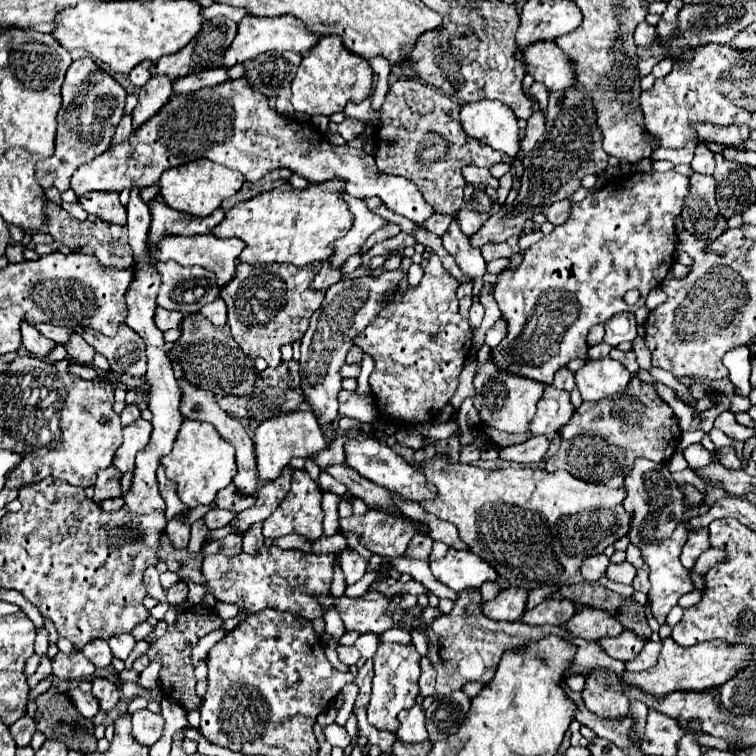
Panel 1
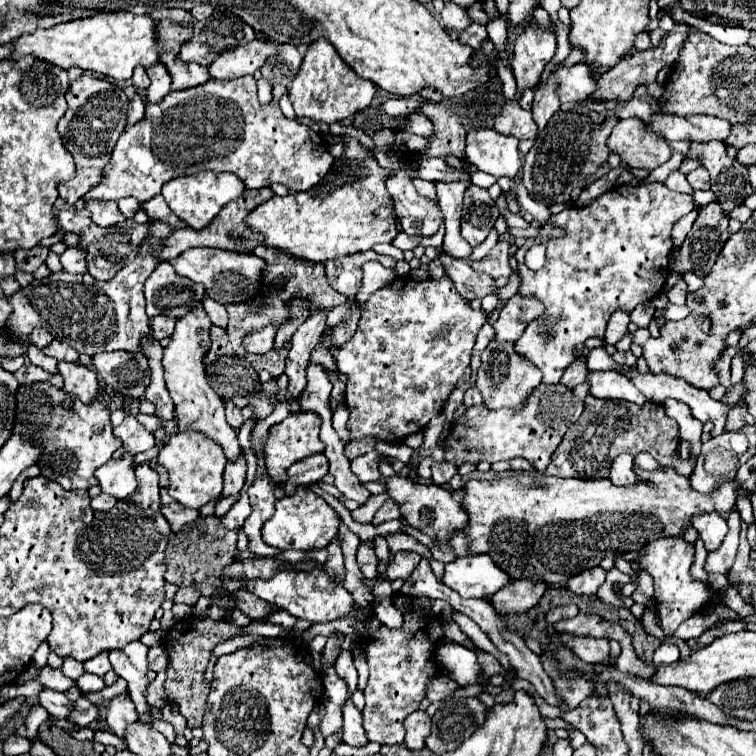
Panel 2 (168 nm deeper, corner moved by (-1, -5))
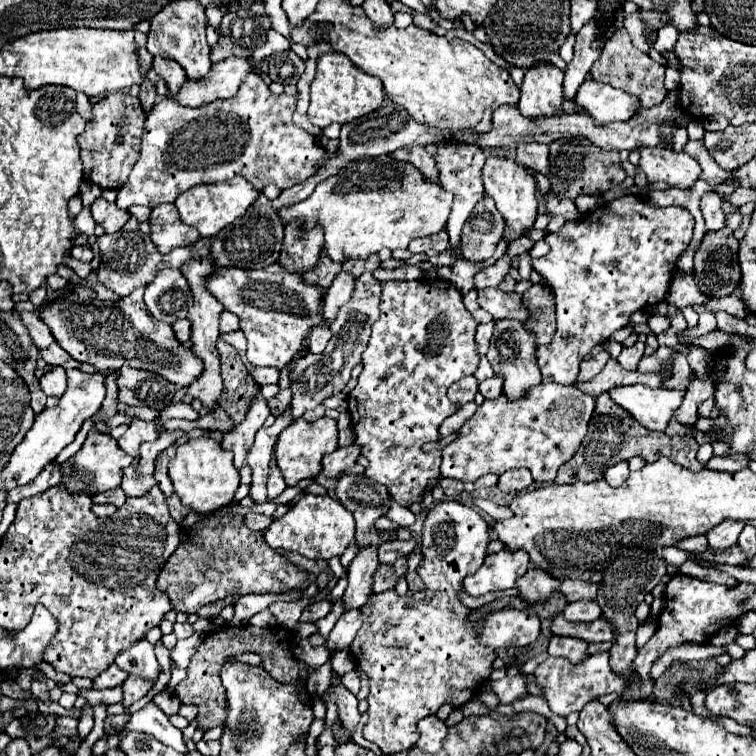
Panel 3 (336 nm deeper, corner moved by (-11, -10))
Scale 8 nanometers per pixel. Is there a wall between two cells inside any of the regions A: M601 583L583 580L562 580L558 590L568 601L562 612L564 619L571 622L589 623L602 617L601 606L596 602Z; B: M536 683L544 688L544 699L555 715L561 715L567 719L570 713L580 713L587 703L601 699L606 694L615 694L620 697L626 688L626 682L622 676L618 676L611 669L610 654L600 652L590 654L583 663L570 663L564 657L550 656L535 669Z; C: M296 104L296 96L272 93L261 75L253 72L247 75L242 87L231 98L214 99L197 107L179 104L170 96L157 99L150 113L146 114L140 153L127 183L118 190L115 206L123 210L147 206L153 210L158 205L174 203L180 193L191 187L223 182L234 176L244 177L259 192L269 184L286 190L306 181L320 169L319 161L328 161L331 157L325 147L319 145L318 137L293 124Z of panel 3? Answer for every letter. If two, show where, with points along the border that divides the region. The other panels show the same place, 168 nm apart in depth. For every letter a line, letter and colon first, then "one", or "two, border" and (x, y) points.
A: two, border (595, 601), (580, 599), (568, 602)
B: one
C: one

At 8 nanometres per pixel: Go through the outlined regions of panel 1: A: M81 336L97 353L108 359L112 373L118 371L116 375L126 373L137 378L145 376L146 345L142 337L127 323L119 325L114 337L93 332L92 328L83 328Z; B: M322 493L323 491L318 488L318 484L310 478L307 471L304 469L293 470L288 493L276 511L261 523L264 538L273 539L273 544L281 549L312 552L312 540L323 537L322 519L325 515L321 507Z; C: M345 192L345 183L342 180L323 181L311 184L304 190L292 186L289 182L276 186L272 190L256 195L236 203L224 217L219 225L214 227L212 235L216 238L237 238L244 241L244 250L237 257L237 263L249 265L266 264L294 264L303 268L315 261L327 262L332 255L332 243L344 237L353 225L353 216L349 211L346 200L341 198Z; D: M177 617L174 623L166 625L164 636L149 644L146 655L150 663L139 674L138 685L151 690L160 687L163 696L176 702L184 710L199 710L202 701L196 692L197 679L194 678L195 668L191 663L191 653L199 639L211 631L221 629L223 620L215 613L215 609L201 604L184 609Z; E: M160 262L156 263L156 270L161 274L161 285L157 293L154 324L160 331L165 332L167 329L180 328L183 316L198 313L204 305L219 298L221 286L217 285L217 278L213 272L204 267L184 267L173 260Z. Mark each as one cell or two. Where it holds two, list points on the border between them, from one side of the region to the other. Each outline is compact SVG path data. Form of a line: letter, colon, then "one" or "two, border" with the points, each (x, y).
A: one
B: two, border (273, 540), (276, 537), (292, 532), (311, 540)
C: one
D: two, border (150, 661), (156, 659), (160, 664), (158, 671), (159, 686)
E: two, border (157, 306), (176, 310), (183, 315)

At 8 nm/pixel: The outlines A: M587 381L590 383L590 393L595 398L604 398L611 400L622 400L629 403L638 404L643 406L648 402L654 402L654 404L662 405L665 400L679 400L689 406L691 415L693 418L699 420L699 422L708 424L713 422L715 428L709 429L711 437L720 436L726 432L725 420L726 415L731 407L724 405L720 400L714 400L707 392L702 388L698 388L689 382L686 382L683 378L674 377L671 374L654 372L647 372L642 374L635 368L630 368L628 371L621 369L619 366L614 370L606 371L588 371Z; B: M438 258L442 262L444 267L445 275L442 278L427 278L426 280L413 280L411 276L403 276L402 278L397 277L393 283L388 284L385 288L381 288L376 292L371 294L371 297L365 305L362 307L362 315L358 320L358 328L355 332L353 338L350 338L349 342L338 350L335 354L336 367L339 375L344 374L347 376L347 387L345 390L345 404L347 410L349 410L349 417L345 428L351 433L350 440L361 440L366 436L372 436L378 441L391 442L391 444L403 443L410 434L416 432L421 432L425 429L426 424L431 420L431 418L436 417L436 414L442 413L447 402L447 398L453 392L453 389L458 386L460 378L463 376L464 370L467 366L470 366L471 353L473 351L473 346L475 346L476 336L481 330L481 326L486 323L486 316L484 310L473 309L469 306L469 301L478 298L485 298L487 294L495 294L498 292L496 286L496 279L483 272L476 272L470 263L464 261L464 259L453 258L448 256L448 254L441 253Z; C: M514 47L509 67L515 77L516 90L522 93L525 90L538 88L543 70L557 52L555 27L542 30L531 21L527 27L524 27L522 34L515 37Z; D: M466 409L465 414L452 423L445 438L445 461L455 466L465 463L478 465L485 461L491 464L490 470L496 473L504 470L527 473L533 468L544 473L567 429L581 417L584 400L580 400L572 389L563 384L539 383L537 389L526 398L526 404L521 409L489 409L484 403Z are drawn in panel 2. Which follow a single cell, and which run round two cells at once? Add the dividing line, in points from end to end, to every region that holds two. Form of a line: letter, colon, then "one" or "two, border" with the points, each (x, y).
A: two, border (615, 370), (623, 373), (648, 400)
B: two, border (445, 275), (453, 282), (457, 292), (469, 300)
C: one
D: two, border (491, 464), (512, 457), (523, 457), (533, 467)

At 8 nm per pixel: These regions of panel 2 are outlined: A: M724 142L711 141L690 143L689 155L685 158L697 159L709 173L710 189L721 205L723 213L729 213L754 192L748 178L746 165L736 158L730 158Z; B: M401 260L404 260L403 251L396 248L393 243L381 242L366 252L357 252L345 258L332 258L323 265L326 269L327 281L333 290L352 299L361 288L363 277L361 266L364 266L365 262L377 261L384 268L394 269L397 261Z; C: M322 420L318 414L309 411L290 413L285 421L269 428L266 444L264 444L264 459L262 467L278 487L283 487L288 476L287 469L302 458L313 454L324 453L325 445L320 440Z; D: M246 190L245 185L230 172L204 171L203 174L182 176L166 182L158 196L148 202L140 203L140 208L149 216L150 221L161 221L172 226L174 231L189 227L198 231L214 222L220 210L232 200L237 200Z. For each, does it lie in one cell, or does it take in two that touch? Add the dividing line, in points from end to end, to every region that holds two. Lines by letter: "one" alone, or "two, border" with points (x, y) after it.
A: one
B: two, border (372, 249), (381, 255), (387, 254), (397, 260)
C: one
D: two, border (159, 193), (168, 207), (186, 226)

